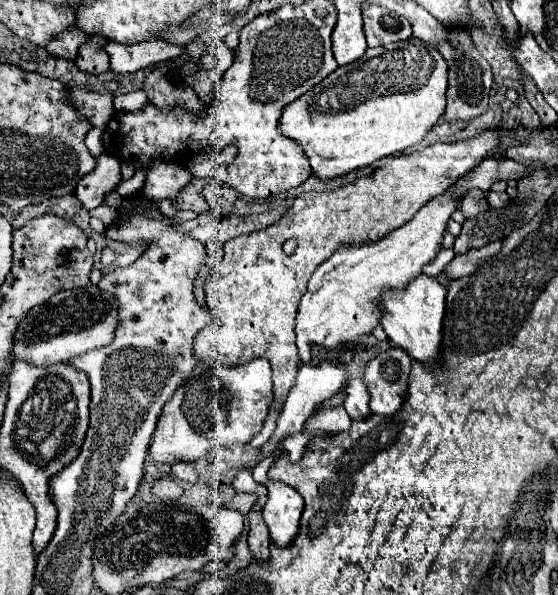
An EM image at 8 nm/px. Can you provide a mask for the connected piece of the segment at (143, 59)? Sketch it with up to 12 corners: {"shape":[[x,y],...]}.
{"shape":[[161,40],[107,44],[111,70],[137,72],[181,56],[185,46]]}

